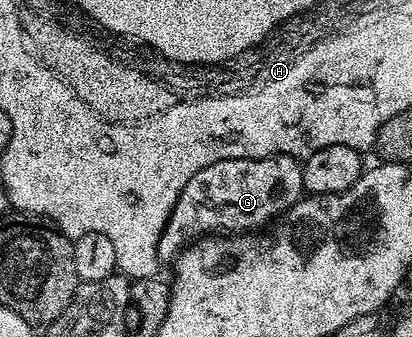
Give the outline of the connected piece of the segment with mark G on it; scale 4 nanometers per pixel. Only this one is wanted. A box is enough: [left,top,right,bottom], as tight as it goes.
[159,155,304,261]

